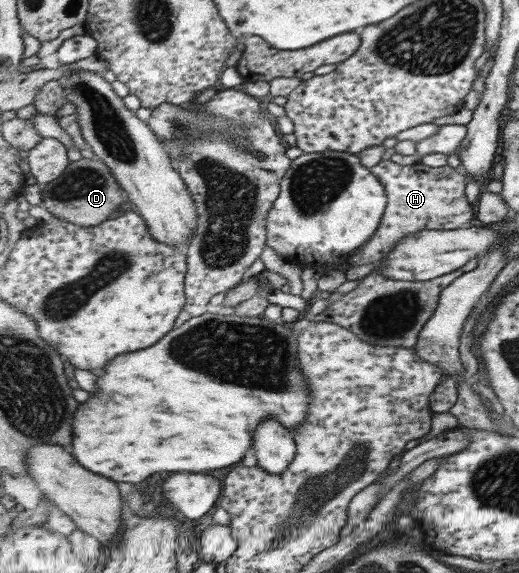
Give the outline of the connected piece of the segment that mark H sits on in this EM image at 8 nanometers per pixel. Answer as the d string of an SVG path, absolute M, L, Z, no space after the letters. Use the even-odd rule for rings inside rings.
M391 159L381 161L370 169L385 186L388 204L377 233L351 255L348 265L367 265L384 259L387 254L409 235L417 235L419 231L451 230L470 228L471 219L476 217L476 207L466 194L468 177L463 170L453 169L449 165L433 168L419 162L403 166Z

